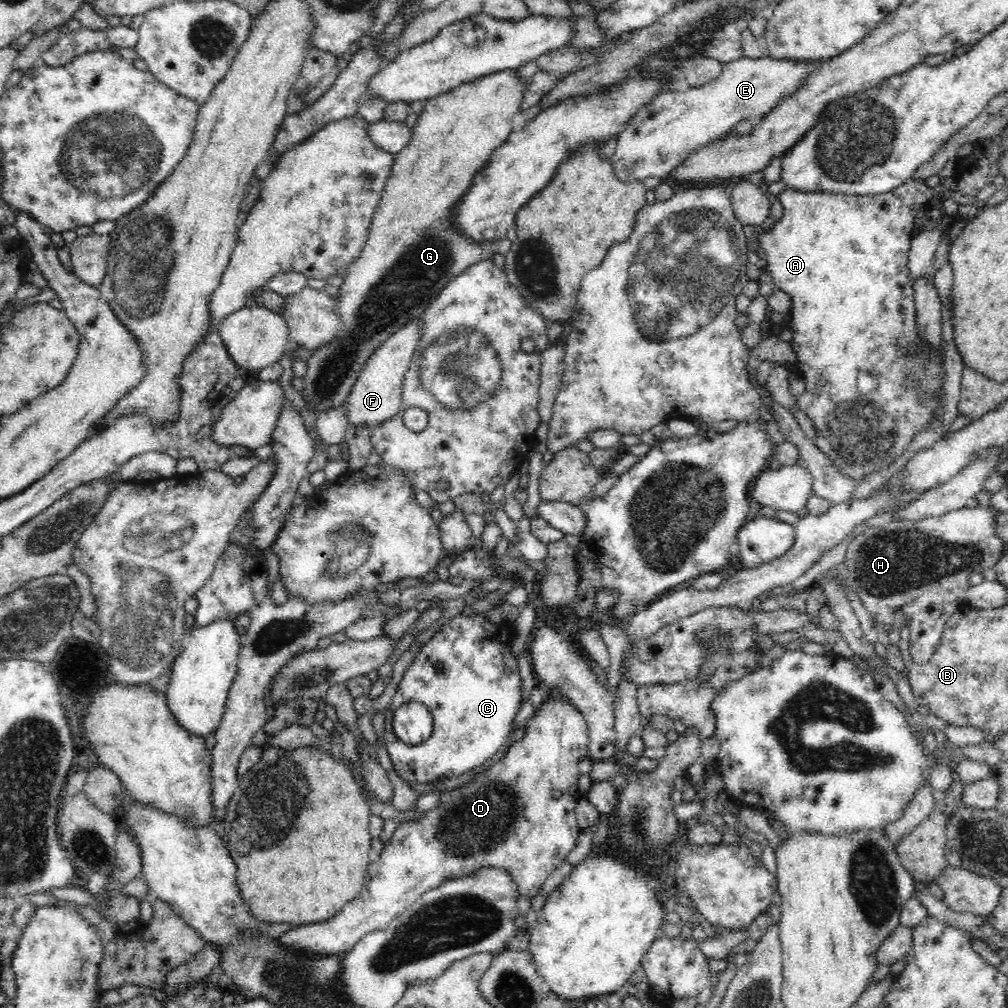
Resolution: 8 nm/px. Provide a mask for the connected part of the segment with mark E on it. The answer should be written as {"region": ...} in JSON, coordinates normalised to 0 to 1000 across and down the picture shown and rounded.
{"region":[[[765,56],[746,59],[736,57],[717,63],[717,69],[707,81],[678,89],[660,89],[647,101],[639,103],[627,117],[621,121],[619,129],[613,133],[612,146],[606,157],[607,167],[613,179],[629,181],[641,177],[656,177],[660,179],[666,169],[672,168],[686,153],[693,147],[699,146],[704,140],[720,134],[734,119],[756,119],[771,103],[780,96],[786,95],[817,61],[788,62],[787,60],[772,60]]]}

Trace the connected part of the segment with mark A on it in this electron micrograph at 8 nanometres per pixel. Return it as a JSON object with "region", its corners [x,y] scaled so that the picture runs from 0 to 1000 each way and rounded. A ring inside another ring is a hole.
{"region":[[[906,177],[891,187],[877,192],[851,194],[850,192],[819,192],[818,190],[796,190],[781,187],[773,192],[777,204],[777,214],[770,219],[769,224],[762,230],[752,233],[753,244],[761,254],[761,270],[767,276],[767,284],[777,288],[785,296],[785,308],[780,313],[787,327],[786,343],[791,353],[791,366],[799,379],[799,388],[791,394],[791,405],[805,415],[811,433],[808,437],[810,443],[818,449],[827,461],[833,463],[835,471],[847,476],[861,473],[880,465],[891,456],[903,442],[907,433],[925,421],[927,409],[931,405],[931,387],[937,383],[937,359],[933,347],[929,349],[915,346],[915,336],[909,324],[908,288],[903,279],[901,269],[901,252],[908,231],[909,212],[919,210],[927,197],[927,187],[919,184],[917,177]]]}

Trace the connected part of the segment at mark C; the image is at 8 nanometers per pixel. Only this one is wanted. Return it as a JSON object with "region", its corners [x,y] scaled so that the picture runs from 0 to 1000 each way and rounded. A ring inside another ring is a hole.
{"region":[[[454,609],[419,641],[418,646],[402,665],[387,702],[382,704],[382,737],[393,766],[404,776],[425,778],[440,772],[454,772],[469,762],[478,761],[486,754],[504,733],[508,716],[518,698],[518,676],[514,656],[508,649],[510,636],[509,618],[488,618],[480,609],[460,612]],[[437,659],[438,666],[432,663]],[[406,696],[416,696],[425,702],[430,711],[427,732],[417,738],[403,738],[390,725],[390,711],[393,704]]]}

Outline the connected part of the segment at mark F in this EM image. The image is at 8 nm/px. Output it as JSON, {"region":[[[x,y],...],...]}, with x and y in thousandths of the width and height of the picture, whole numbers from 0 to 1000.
{"region":[[[420,314],[403,319],[403,323],[399,323],[395,329],[379,339],[371,347],[371,351],[365,355],[365,359],[357,367],[357,371],[342,397],[341,404],[348,423],[351,425],[363,424],[369,427],[377,424],[379,419],[387,417],[387,414],[397,407],[401,372],[409,359],[411,348],[414,346],[419,320]]]}

